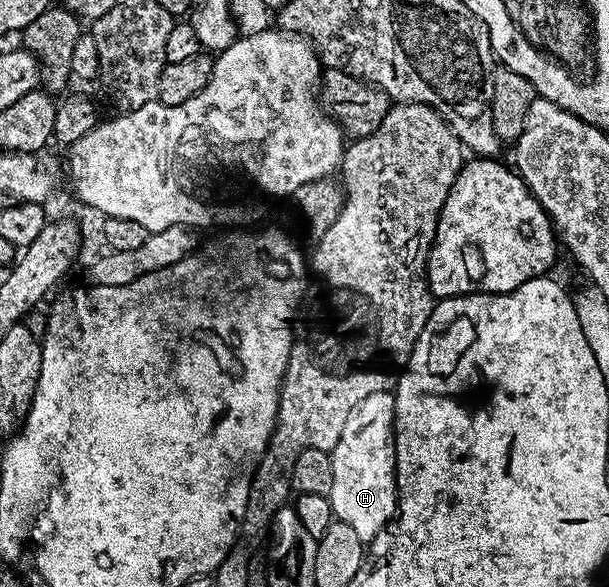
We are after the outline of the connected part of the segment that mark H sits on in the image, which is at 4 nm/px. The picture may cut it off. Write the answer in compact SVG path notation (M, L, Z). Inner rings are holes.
M382 391L365 397L353 409L349 421L345 421L341 441L329 454L333 461L333 489L329 498L336 520L352 526L363 544L374 544L397 515L394 394Z

